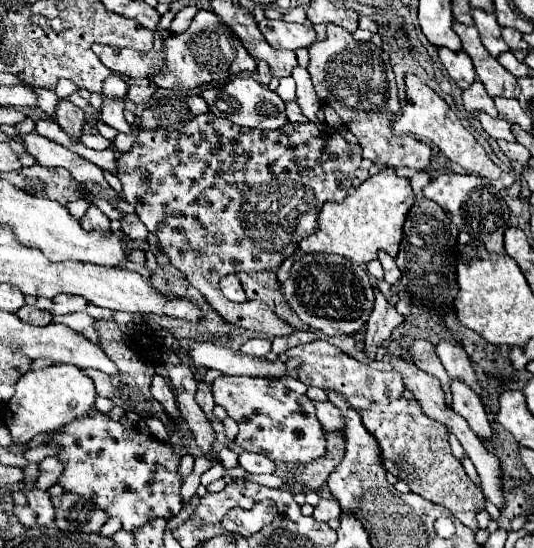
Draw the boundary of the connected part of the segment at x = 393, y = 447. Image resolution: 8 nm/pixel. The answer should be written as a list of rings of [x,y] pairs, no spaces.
[[[320,339],[288,349],[286,357],[300,359],[298,379],[302,383],[320,387],[324,391],[334,389],[352,403],[352,407],[360,413],[364,427],[378,439],[388,473],[406,481],[412,493],[436,505],[444,505],[456,517],[460,517],[466,527],[478,531],[474,515],[484,507],[482,489],[468,479],[466,471],[452,455],[446,427],[430,419],[416,399],[402,397],[404,381],[398,371],[378,371]]]

